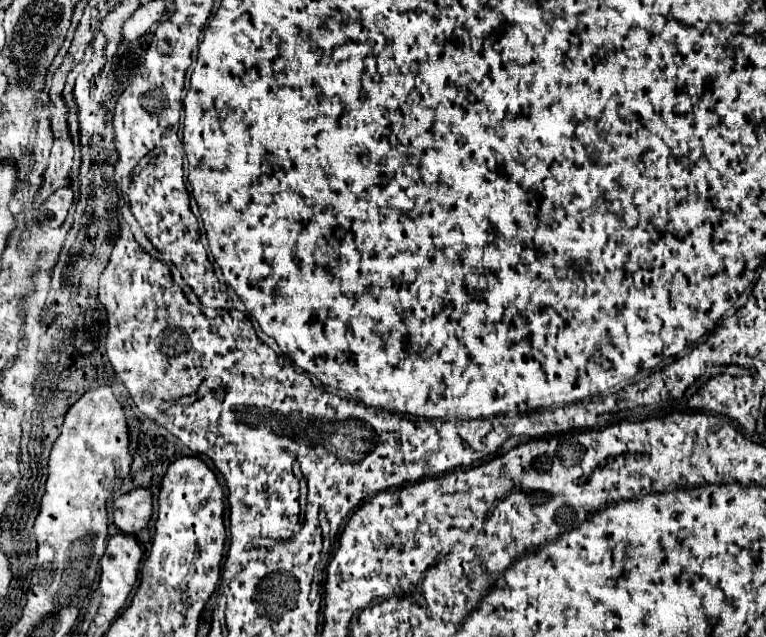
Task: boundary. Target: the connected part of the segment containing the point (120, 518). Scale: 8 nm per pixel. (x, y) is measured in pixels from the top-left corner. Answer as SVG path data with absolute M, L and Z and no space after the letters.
M147 487L133 489L131 493L115 499L113 505L115 505L115 515L113 515L115 525L127 535L135 535L141 529L145 529L147 523L151 521L153 491Z

